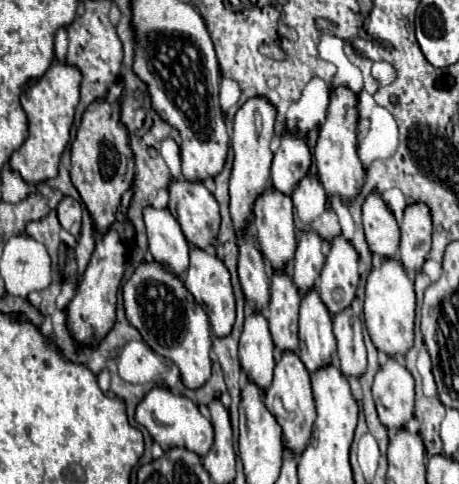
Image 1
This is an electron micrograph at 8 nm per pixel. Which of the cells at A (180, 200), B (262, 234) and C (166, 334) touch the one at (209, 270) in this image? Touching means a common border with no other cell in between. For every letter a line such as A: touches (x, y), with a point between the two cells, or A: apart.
A: touches (197, 246)
B: apart
C: touches (200, 304)

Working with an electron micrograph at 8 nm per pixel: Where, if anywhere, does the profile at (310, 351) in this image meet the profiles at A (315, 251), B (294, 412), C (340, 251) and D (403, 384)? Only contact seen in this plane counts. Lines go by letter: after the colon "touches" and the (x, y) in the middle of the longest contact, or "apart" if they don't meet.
A: touches (308, 289)
B: touches (302, 362)
C: touches (323, 301)
D: apart

